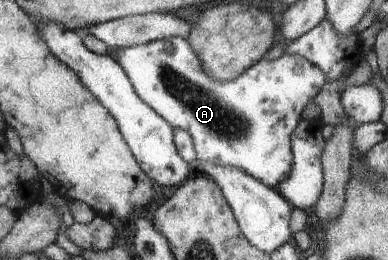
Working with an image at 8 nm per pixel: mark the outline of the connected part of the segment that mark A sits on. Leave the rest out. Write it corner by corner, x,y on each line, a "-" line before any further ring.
180,37
119,49
114,51
114,55
128,71
129,79
139,96
173,128
184,129
190,134
198,165
230,165
247,172
273,189
277,189
289,177
293,159
291,134
301,121
302,110
321,91
325,83
323,72
309,60
300,55
286,53
275,59
260,60
235,79
219,81
205,71
205,66
191,44

